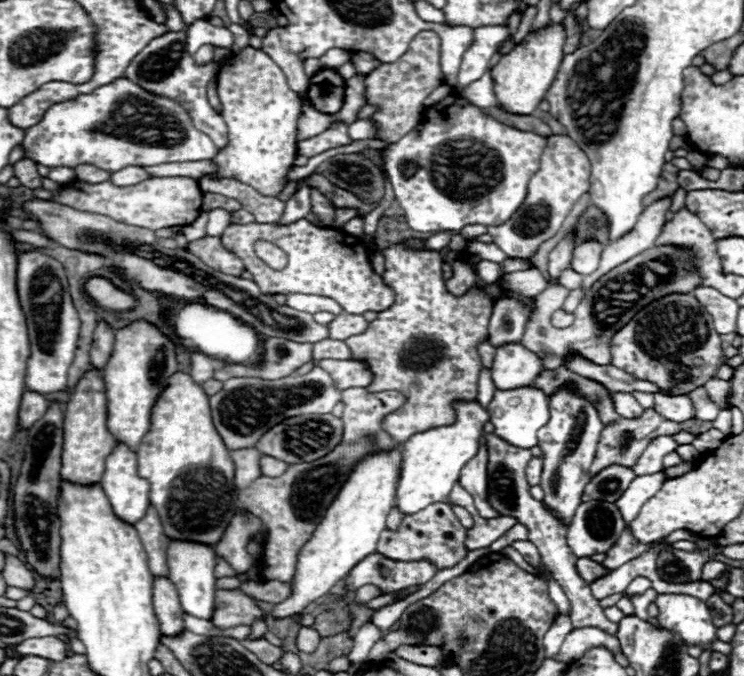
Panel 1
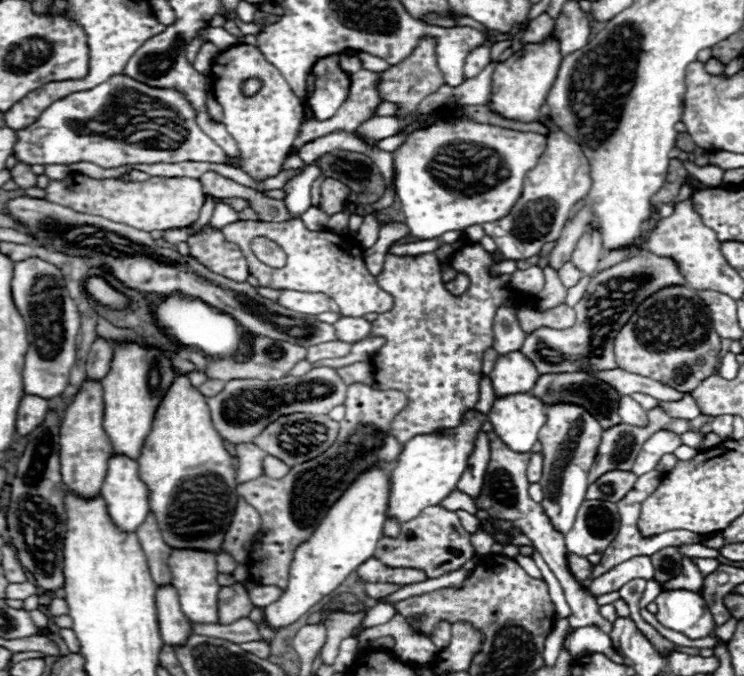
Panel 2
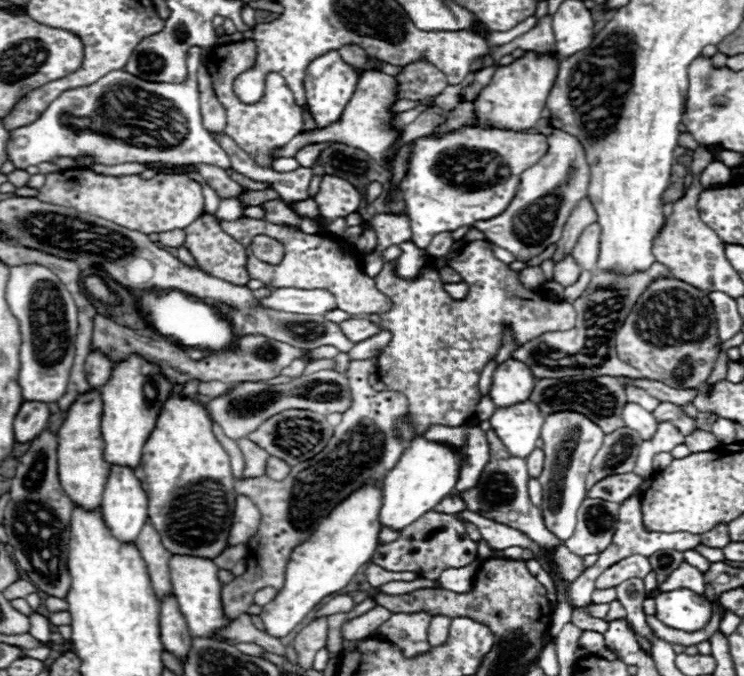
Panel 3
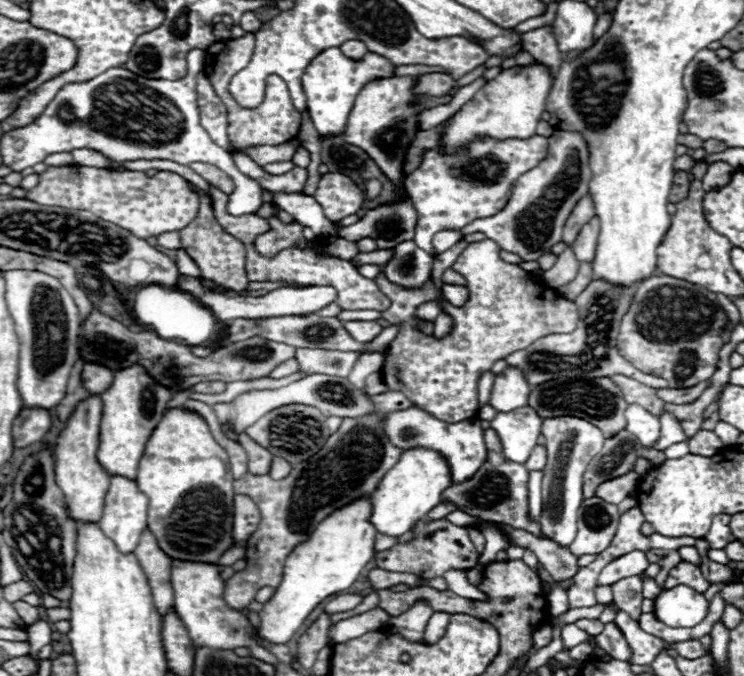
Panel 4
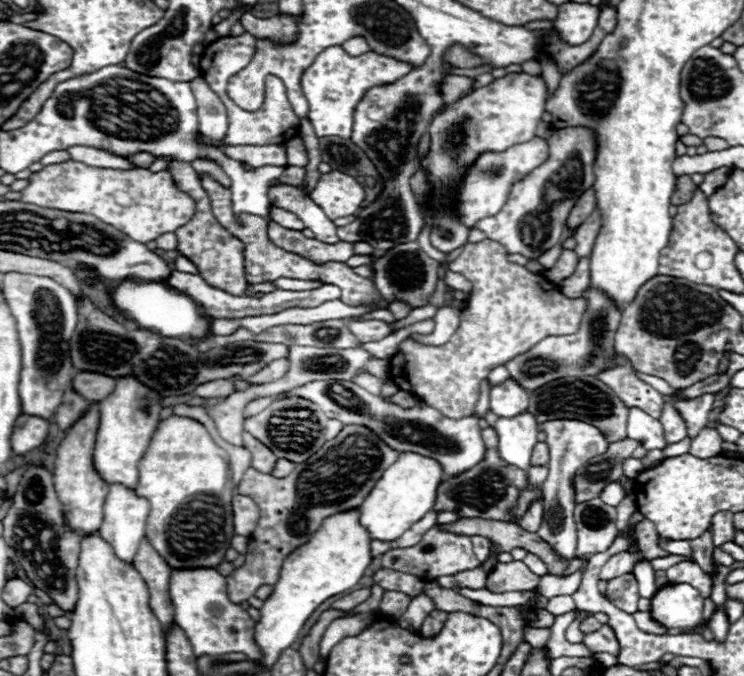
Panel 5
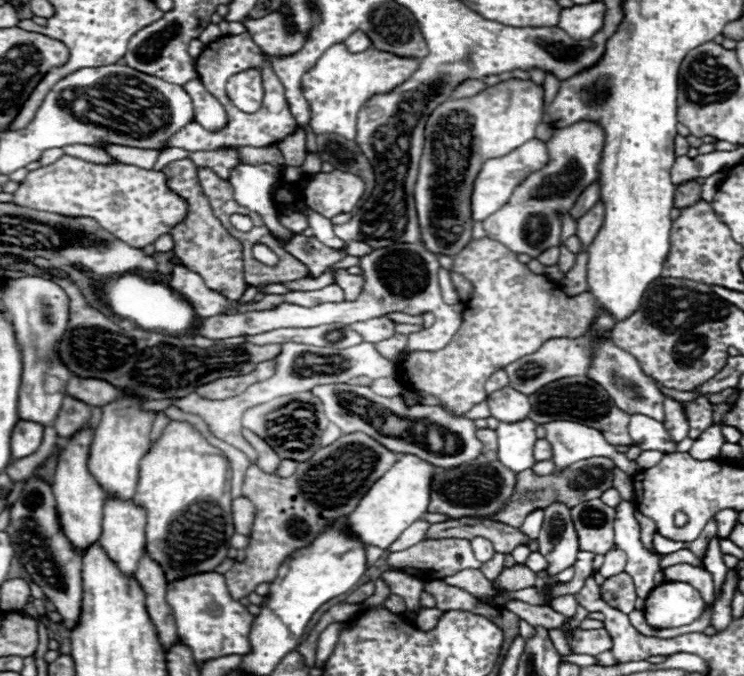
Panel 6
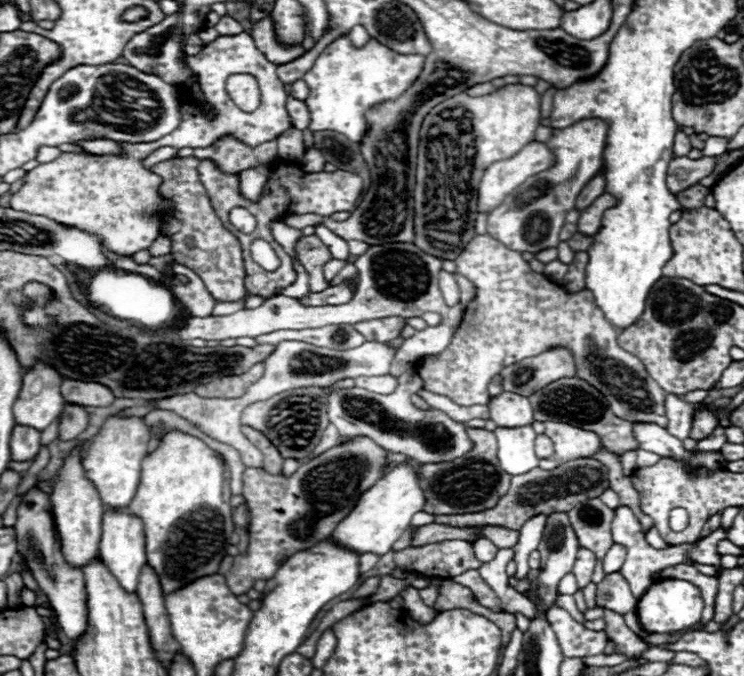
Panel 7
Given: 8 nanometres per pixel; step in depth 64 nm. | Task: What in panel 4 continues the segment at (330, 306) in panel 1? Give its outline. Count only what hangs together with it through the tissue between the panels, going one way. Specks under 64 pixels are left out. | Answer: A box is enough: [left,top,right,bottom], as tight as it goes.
[176,276,336,322]

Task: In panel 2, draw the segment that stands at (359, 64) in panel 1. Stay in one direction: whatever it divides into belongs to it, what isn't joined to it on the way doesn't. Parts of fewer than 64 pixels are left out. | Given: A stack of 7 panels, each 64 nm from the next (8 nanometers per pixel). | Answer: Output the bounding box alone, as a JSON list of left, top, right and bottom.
[360,52,390,72]

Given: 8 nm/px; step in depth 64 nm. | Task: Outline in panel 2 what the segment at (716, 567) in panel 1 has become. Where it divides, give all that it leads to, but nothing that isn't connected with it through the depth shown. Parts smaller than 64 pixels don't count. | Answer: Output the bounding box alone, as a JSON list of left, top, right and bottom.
[692,558,718,576]

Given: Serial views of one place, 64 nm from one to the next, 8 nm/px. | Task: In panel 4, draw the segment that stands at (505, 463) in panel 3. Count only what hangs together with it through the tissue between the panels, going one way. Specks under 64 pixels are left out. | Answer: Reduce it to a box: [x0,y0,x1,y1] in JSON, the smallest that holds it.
[442,428,542,536]

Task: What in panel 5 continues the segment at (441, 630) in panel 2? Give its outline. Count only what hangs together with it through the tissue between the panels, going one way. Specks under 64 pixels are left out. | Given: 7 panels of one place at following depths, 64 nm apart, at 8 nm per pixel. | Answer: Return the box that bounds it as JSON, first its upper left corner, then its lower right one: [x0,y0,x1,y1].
[420,610,448,636]

